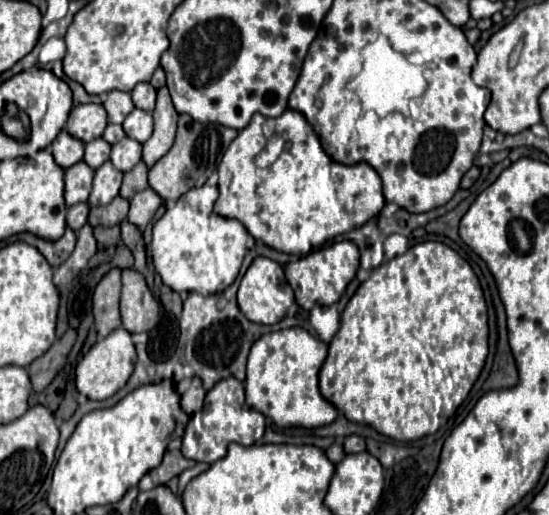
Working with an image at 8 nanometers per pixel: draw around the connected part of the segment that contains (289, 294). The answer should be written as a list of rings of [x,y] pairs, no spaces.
[[[256,257],[254,263],[248,267],[246,275],[242,277],[240,289],[238,289],[238,307],[240,311],[254,323],[264,323],[264,325],[274,325],[282,321],[286,315],[288,307],[294,303],[294,291],[286,283],[282,267],[266,257]]]

